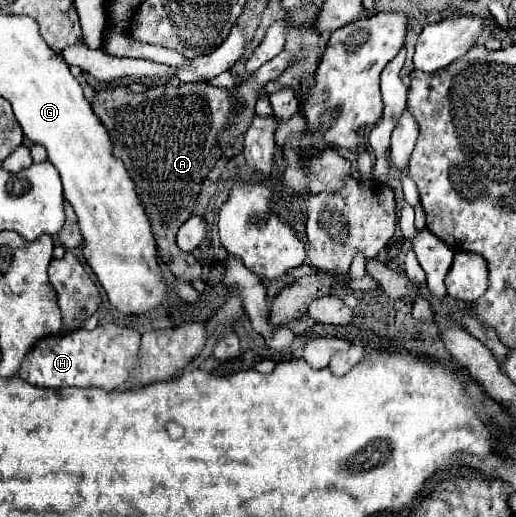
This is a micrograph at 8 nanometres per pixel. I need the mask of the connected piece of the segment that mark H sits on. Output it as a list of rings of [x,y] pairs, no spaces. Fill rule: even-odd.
[[[105,324],[95,330],[75,330],[65,334],[61,340],[41,340],[35,344],[31,354],[21,366],[19,376],[43,388],[89,387],[95,386],[103,390],[115,390],[129,380],[133,370],[139,364],[139,330],[121,324]]]

